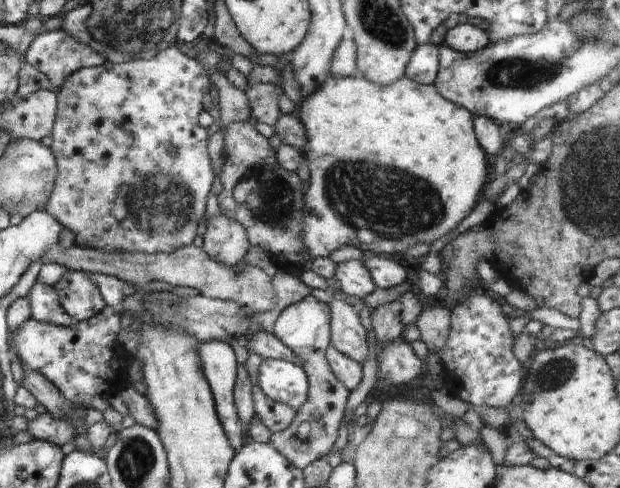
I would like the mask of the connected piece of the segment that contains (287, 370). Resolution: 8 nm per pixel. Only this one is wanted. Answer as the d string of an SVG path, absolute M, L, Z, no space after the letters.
M266 358L259 365L258 386L270 400L296 411L308 400L310 390L303 366L274 358Z

